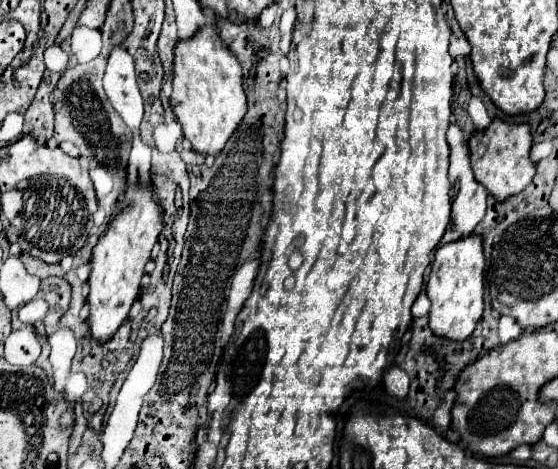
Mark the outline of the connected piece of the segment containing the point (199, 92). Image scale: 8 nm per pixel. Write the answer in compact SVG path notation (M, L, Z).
M216 23L200 27L190 39L176 45L170 105L182 123L184 137L204 155L218 155L238 123L246 115L242 67L236 55L222 43Z

